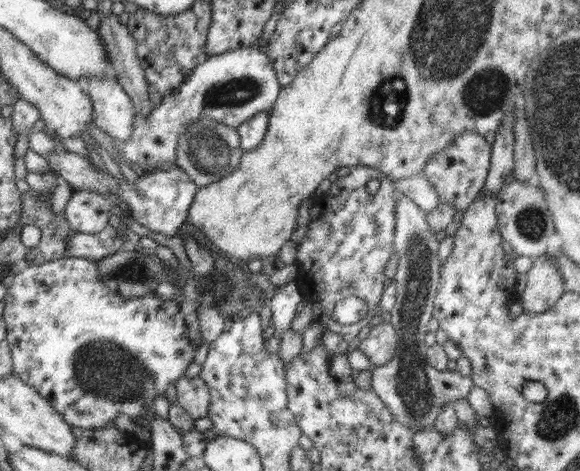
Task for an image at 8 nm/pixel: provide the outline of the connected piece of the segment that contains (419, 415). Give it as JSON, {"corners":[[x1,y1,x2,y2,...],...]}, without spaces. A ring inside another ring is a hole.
{"corners":[[398,195,395,199,396,226,393,246,400,259,394,276,398,286,396,289,397,301,390,312,390,323,395,328,398,341,395,356,387,364,375,366,371,369,371,390,383,401,383,404,389,409,392,417,397,422,405,426,434,426,435,419,439,416,441,409,446,404,459,400,459,398,466,399,474,382,469,375,463,376,457,371,438,371,427,362,426,348,428,346,425,345,424,338,428,332,427,323,433,315,434,301,440,279,439,271,442,264,438,261,438,250,442,237,431,230,425,218,427,213,419,209,411,199,405,197,405,195]]}

